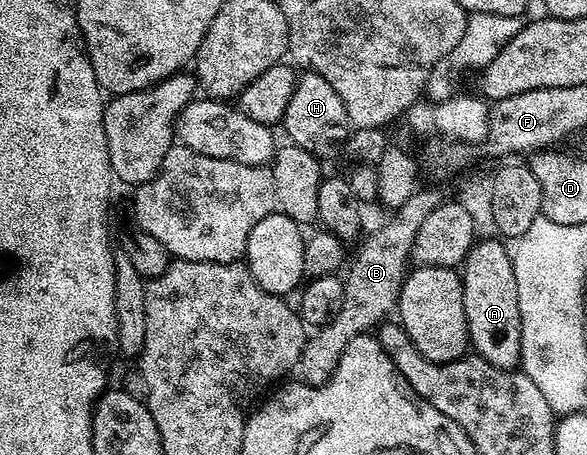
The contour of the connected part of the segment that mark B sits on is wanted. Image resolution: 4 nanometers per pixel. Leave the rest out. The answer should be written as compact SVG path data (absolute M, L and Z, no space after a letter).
M427 188L424 192L423 189L416 190L409 202L401 202L401 206L390 213L391 220L385 221L380 228L373 229L367 237L364 235L358 241L359 249L352 260L350 257L345 268L347 276L342 277L341 310L337 310L335 317L318 329L303 348L297 365L297 372L303 375L300 376L302 383L325 383L333 374L333 370L337 370L337 362L341 362L345 346L349 346L353 338L370 333L396 311L399 291L403 281L407 279L417 230L421 222L425 222L425 218L429 218L429 214L433 214L433 210L437 210L437 206L444 202L445 196L439 188Z

